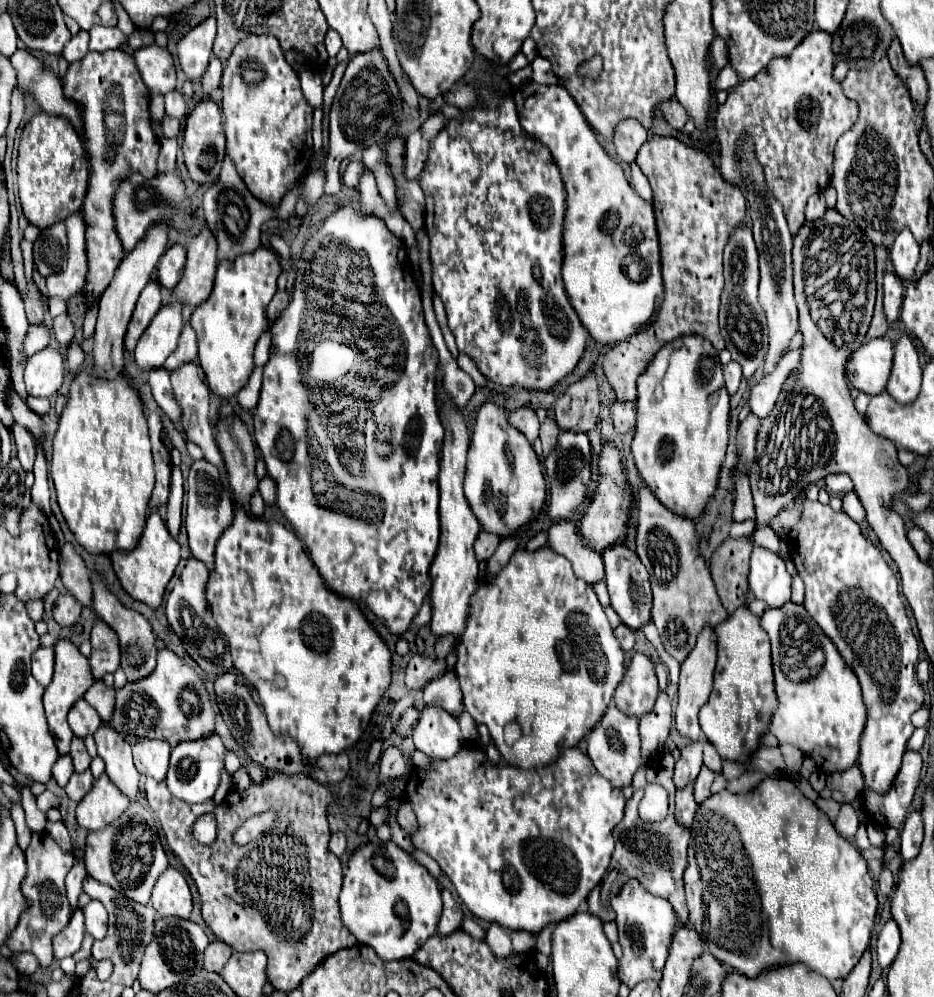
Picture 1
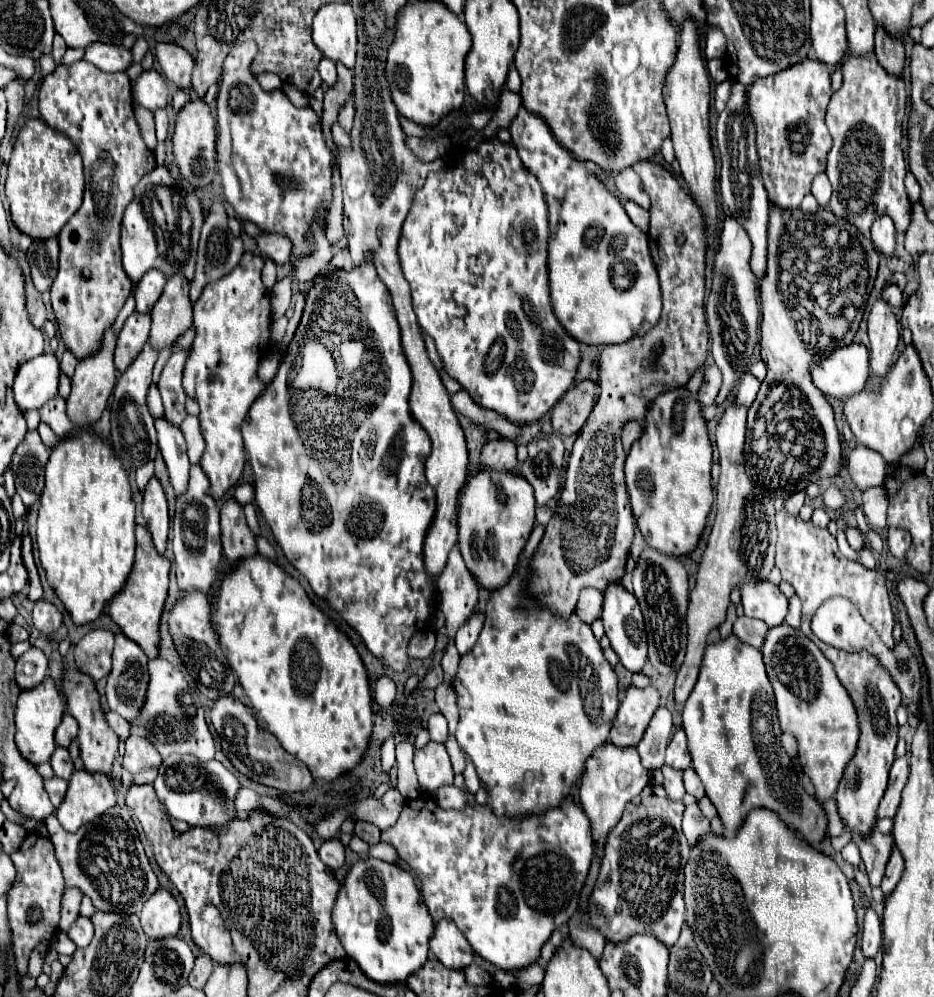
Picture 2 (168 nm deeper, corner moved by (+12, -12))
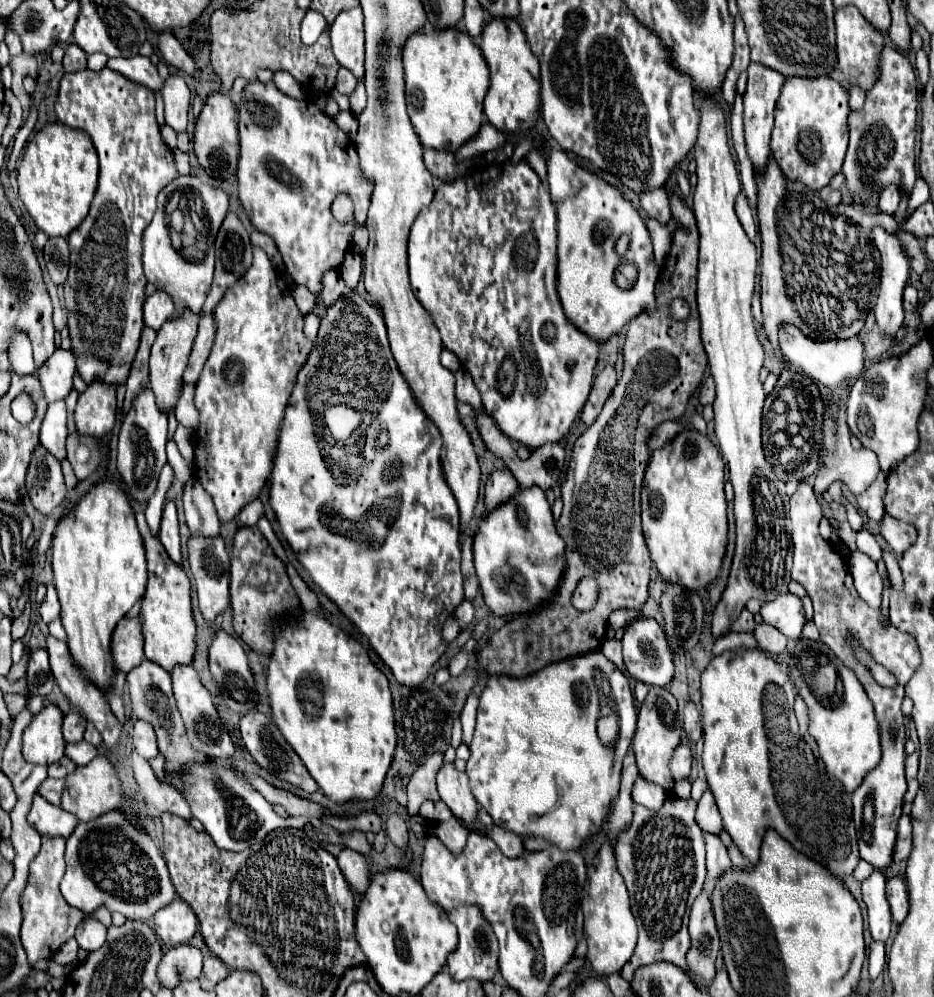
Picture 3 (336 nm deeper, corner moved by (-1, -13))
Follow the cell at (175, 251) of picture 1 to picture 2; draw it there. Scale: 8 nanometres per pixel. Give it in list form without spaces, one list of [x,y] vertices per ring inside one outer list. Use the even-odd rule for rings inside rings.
[[[148,270],[134,290],[136,310],[138,312],[150,312],[154,302],[160,298],[160,294],[164,290],[164,284],[166,284],[166,278],[160,270]]]

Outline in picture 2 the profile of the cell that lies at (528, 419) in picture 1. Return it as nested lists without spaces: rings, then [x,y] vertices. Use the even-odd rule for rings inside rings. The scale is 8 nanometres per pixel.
[[[490,440],[480,454],[480,468],[490,472],[514,472],[516,460],[516,444],[510,440]]]

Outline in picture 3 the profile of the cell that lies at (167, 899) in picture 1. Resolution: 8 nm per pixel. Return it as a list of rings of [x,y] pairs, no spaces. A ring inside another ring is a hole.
[[[173,899],[155,913],[153,929],[167,947],[175,947],[187,943],[195,935],[197,915],[183,899]]]

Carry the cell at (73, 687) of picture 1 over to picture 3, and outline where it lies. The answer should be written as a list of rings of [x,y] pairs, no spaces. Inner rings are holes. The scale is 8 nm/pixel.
[[[49,703],[23,731],[23,757],[33,765],[51,765],[65,755],[65,741],[61,735],[63,711]]]

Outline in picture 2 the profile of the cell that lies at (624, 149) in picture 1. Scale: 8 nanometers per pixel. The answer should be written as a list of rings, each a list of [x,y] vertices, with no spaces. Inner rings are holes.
[[[626,168],[626,170],[622,170],[620,174],[616,174],[614,180],[616,180],[616,188],[620,190],[620,194],[622,194],[624,198],[636,202],[636,204],[642,206],[644,210],[650,208],[650,198],[648,198],[648,194],[644,192],[638,174],[634,174],[632,168]]]

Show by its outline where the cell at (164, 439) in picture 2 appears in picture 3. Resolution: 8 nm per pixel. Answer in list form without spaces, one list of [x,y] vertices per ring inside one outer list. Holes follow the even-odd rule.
[[[191,477],[183,487],[183,505],[185,517],[191,533],[203,535],[219,535],[219,517],[211,497],[205,493],[203,487],[195,487],[197,479]]]

